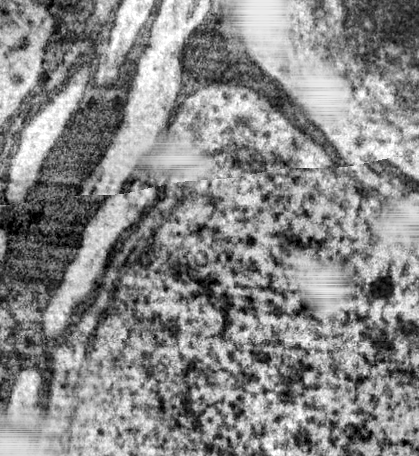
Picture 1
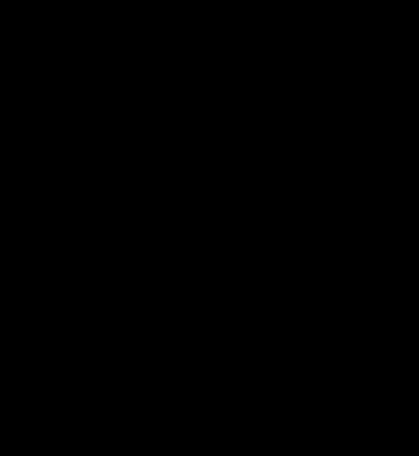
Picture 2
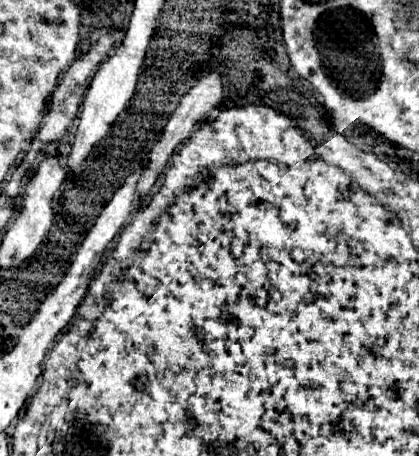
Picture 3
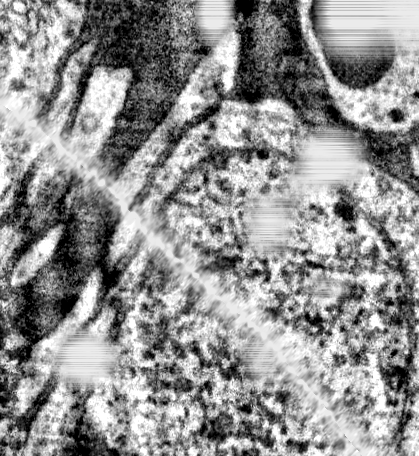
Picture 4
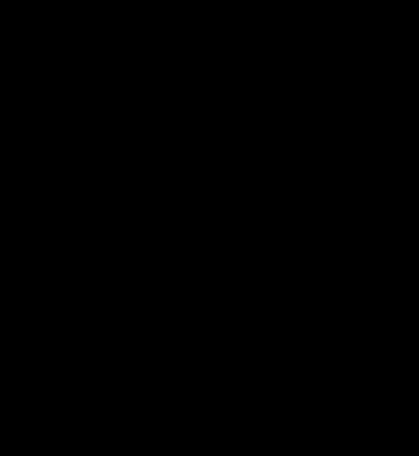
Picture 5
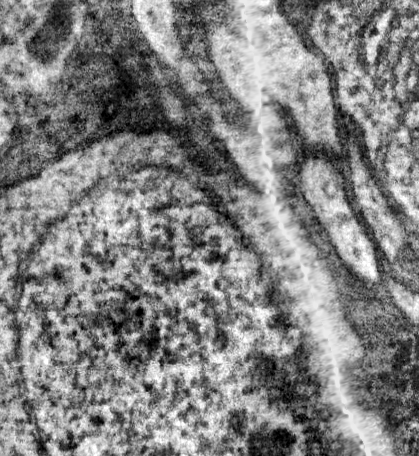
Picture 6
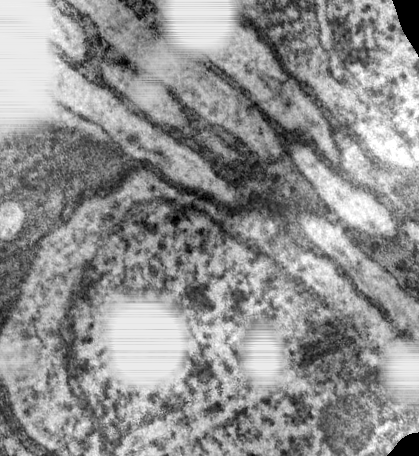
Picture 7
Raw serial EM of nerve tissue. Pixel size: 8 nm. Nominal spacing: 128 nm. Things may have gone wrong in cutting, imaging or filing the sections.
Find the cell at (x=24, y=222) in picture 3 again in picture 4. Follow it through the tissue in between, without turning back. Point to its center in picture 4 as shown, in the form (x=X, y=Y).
(x=37, y=256)

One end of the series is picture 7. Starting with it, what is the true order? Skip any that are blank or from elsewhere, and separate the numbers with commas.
7, 6, 4, 3, 1

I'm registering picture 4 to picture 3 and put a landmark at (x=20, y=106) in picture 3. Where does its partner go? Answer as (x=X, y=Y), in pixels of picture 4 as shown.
(x=19, y=91)

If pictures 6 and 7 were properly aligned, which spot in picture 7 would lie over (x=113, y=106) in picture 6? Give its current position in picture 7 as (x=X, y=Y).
(x=82, y=154)

